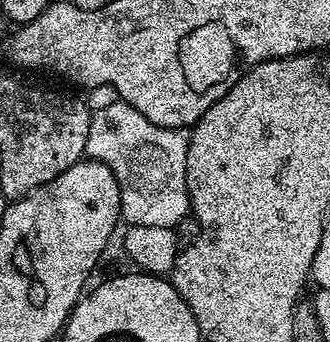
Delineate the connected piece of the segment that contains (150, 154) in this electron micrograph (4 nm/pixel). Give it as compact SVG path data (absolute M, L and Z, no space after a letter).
M117 102L107 109L92 112L85 155L92 162L107 165L121 186L120 218L126 224L159 225L176 228L183 216L190 214L187 193L187 149L189 136L176 127L160 127L131 105Z

